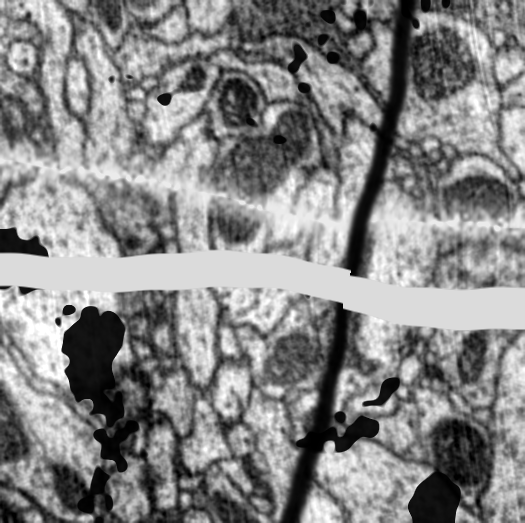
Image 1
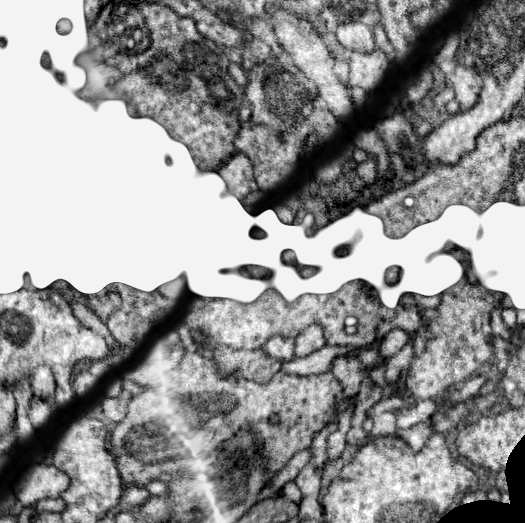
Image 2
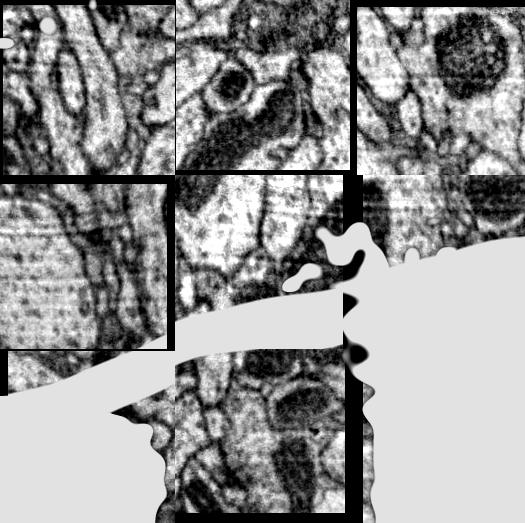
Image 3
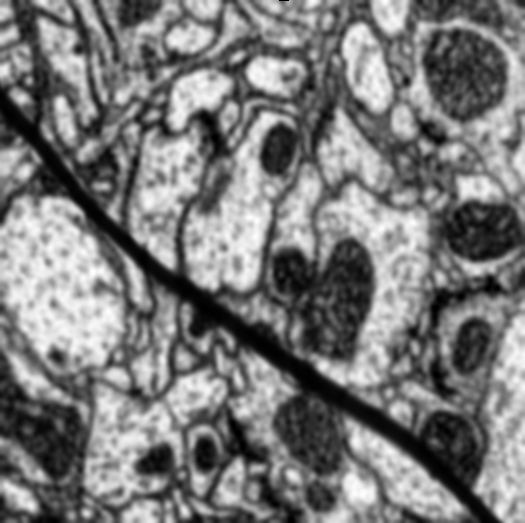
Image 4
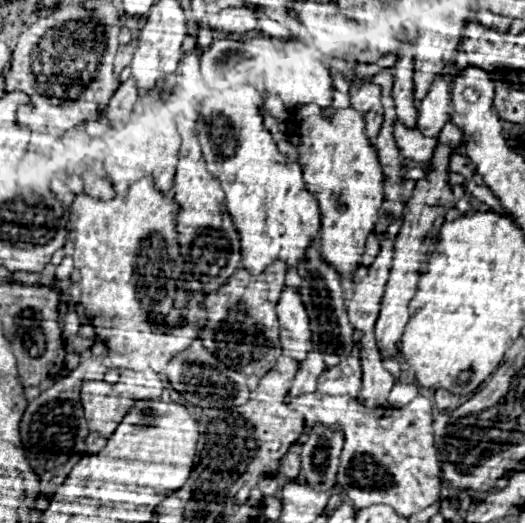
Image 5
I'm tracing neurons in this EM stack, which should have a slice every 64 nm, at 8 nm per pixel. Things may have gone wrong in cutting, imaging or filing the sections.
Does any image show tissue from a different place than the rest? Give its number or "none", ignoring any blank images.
2

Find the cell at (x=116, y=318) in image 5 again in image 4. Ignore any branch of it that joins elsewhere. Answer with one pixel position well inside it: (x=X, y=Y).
(x=356, y=318)

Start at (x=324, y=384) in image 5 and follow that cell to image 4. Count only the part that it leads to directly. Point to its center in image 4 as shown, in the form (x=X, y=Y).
(x=184, y=360)

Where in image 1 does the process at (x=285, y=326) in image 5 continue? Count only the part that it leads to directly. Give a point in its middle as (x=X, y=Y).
(x=231, y=388)

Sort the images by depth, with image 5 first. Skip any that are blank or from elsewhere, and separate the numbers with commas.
5, 4, 3, 1

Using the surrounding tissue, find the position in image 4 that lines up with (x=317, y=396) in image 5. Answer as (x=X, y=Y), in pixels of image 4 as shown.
(x=213, y=376)

